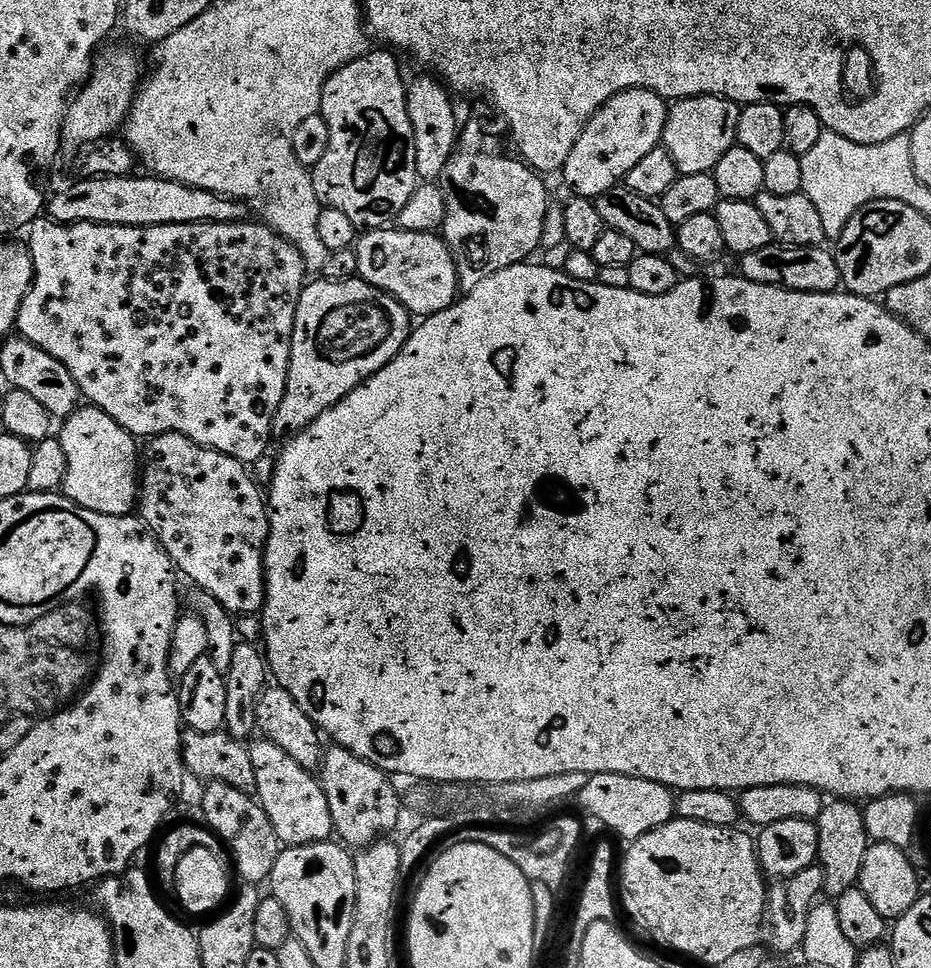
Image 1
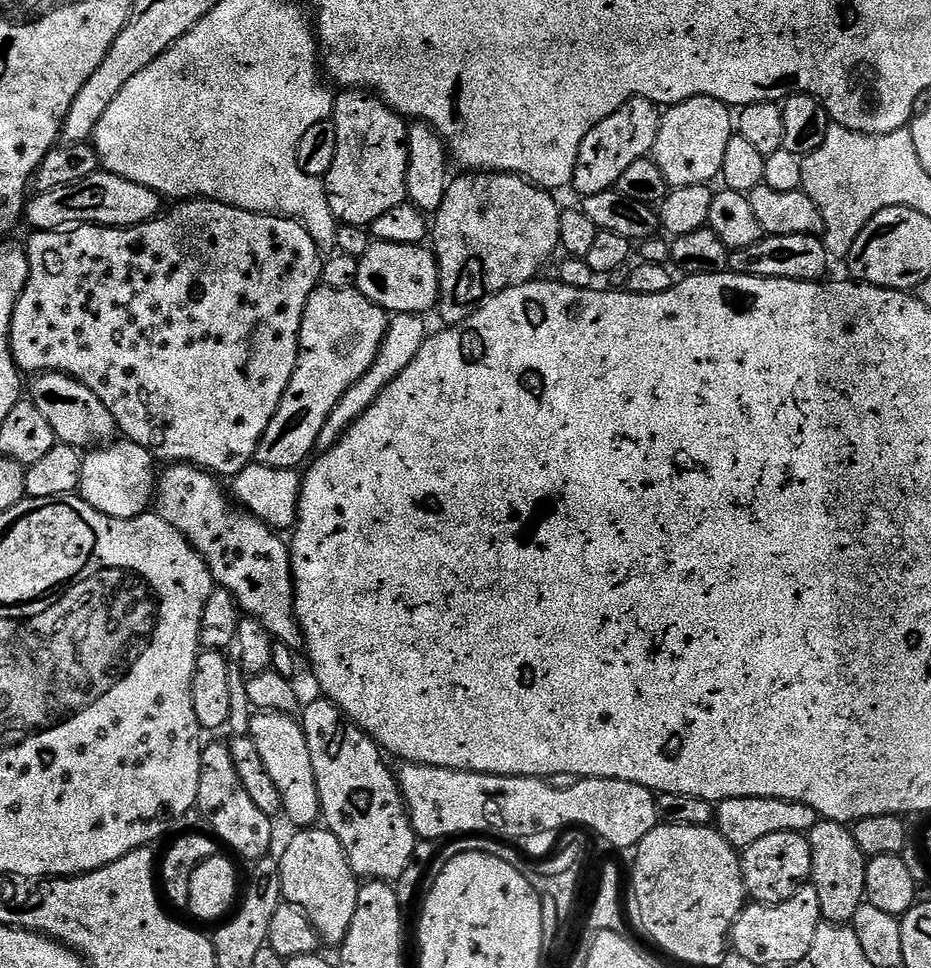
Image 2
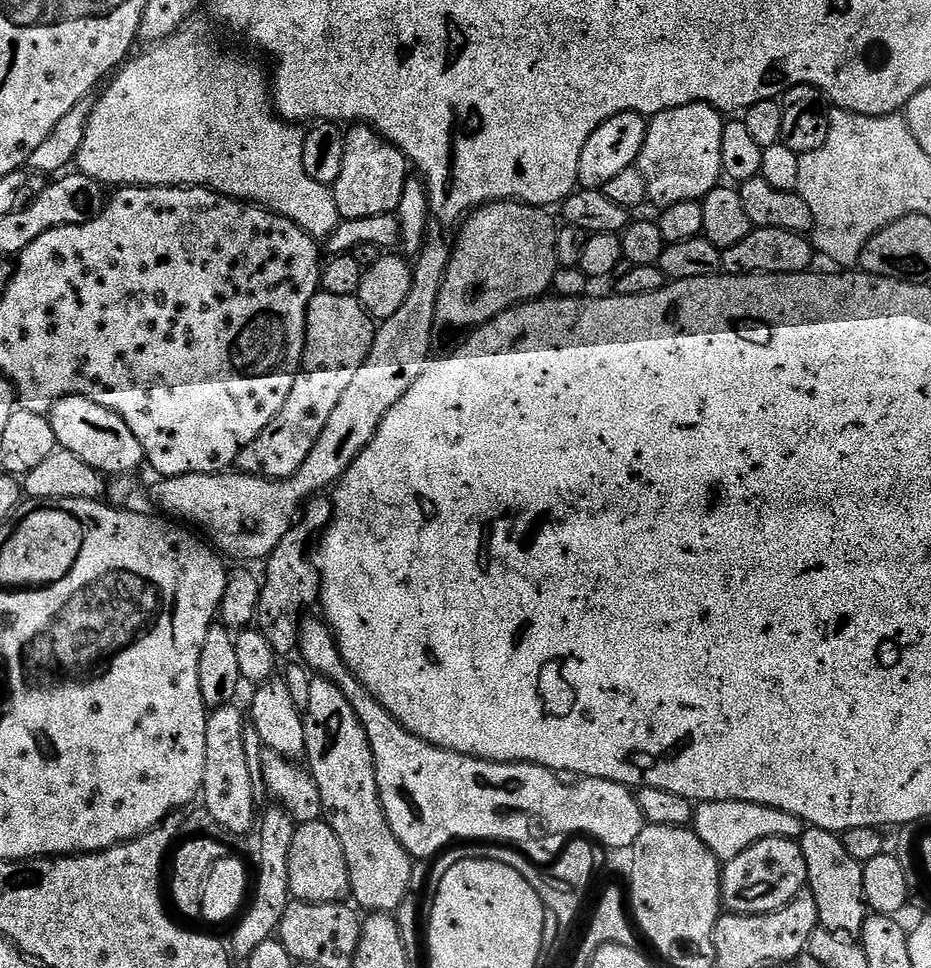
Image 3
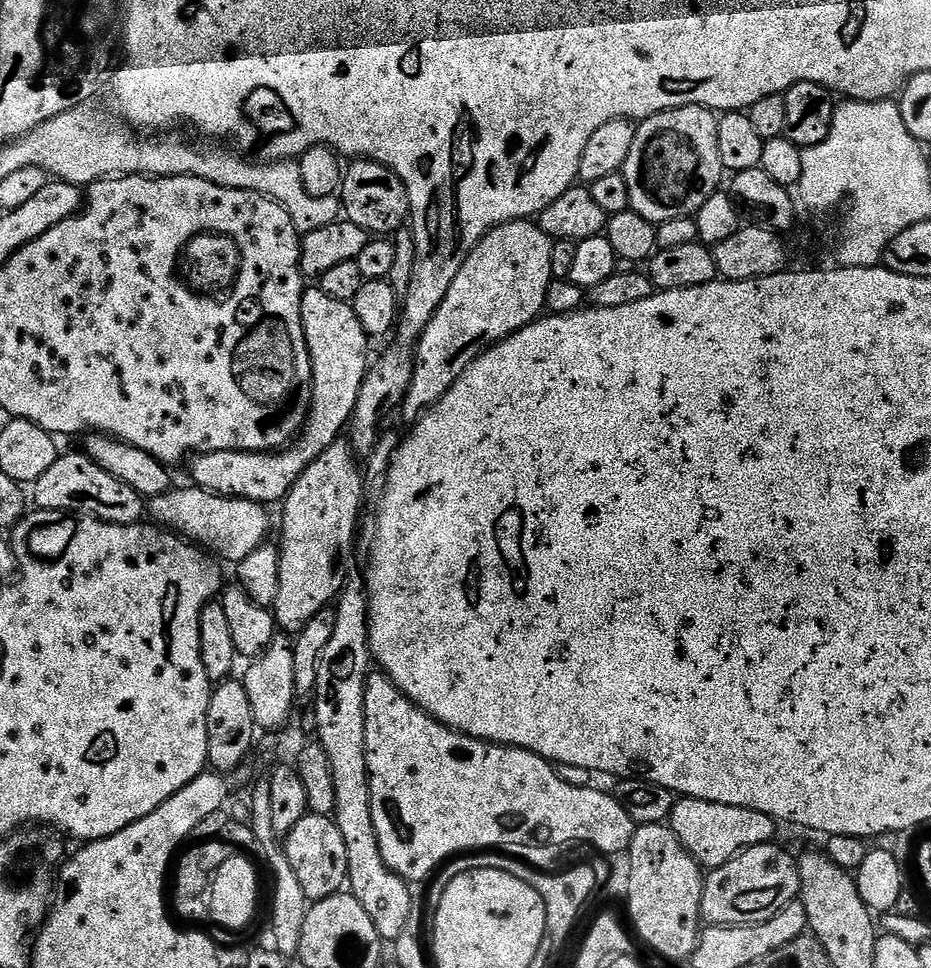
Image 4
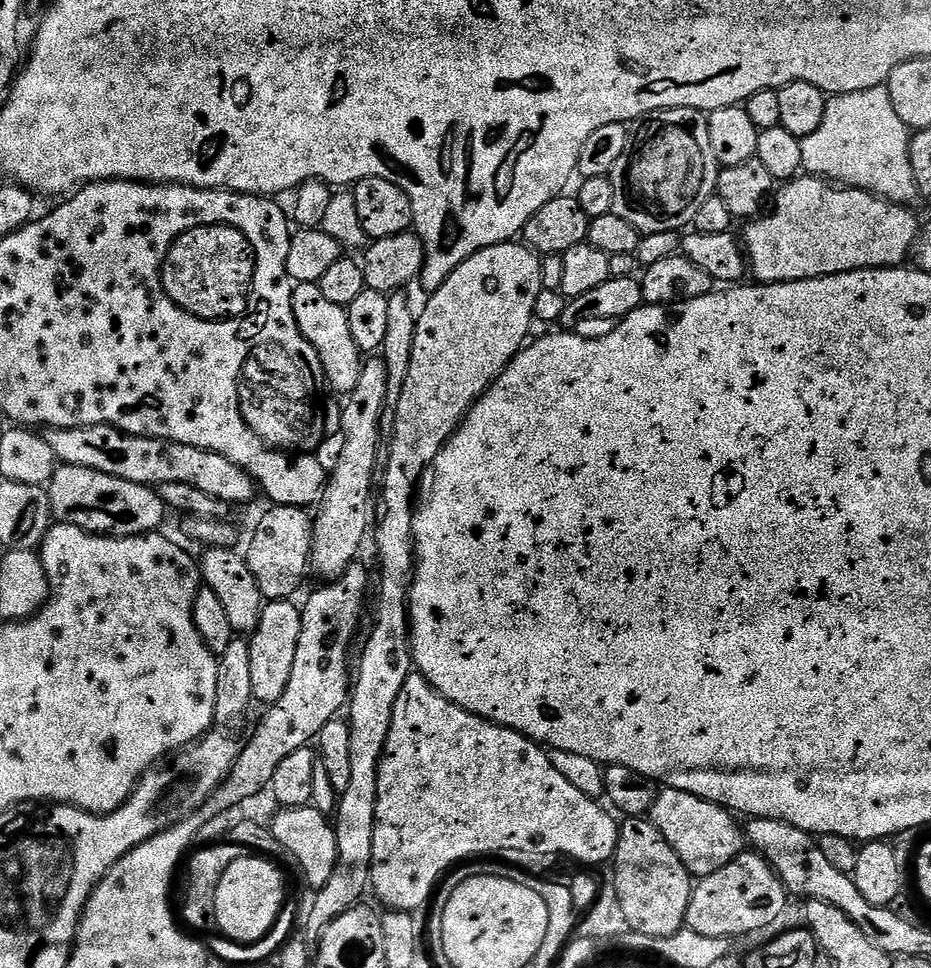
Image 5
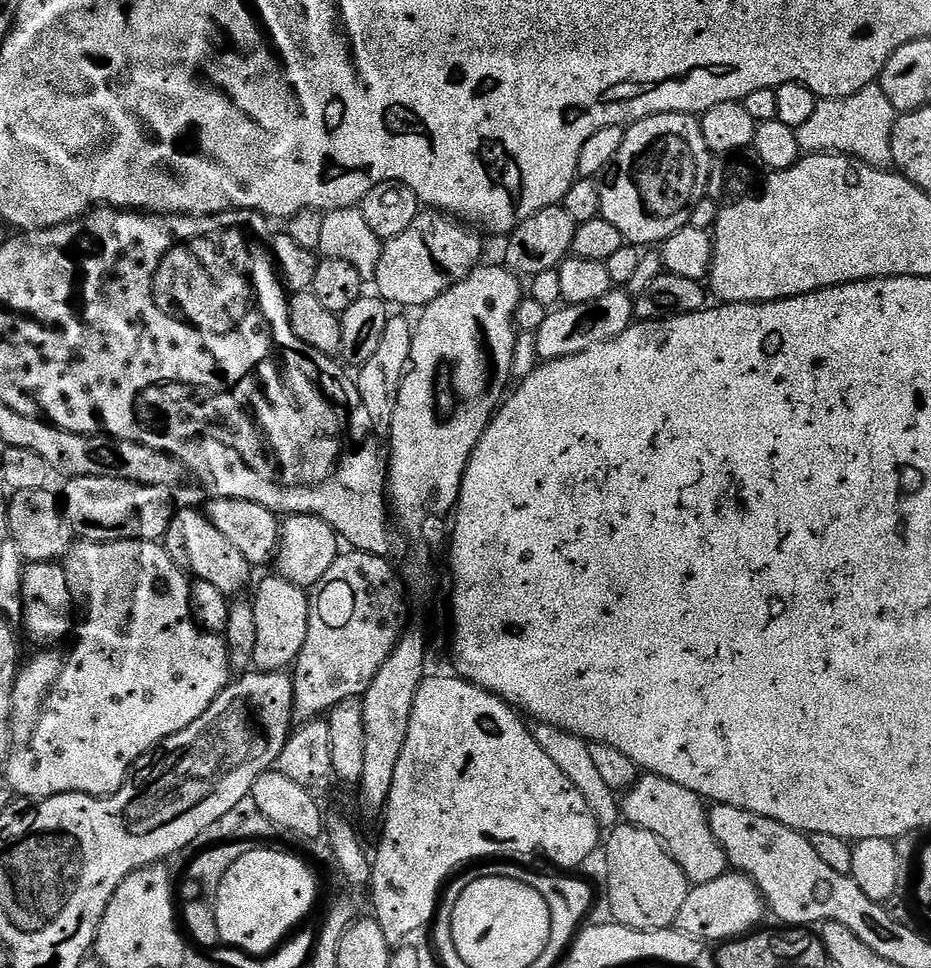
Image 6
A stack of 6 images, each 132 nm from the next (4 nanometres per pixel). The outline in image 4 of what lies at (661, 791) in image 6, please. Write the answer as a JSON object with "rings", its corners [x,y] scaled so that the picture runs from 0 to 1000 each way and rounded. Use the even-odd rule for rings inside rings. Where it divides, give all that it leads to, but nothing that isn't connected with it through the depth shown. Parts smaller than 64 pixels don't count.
{"rings":[[[740,822],[727,825],[720,844],[722,861],[733,870],[733,874],[742,882],[753,898],[774,897],[795,880],[815,872],[827,872],[835,867],[835,848],[828,847],[814,837],[801,837],[797,833],[764,831]]]}

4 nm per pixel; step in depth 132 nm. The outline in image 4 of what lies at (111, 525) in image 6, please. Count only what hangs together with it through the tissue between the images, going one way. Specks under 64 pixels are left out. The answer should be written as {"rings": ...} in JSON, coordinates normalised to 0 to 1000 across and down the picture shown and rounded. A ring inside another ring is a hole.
{"rings":[[[77,467],[74,471],[61,470],[58,481],[45,490],[32,504],[32,517],[40,526],[49,529],[71,529],[99,533],[115,541],[149,541],[157,533],[157,517],[143,504],[135,502],[122,490],[110,486],[92,469]]]}

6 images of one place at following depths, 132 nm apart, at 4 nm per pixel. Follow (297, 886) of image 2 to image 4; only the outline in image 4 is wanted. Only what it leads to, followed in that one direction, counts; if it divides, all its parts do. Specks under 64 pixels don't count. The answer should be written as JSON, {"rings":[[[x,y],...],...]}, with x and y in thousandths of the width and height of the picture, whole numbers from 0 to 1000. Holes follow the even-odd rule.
{"rings":[[[329,842],[324,849],[311,857],[304,869],[304,878],[310,887],[317,906],[324,915],[324,923],[332,932],[354,928],[366,920],[374,911],[374,892],[372,890],[372,870],[367,870],[367,857],[363,857],[357,843]]]}

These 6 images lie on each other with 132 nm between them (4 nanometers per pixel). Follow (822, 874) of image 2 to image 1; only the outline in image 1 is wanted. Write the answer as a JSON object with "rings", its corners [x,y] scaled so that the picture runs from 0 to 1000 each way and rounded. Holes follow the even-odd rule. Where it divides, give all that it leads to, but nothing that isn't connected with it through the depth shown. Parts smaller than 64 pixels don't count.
{"rings":[[[895,825],[886,830],[881,846],[875,848],[879,857],[879,896],[885,901],[885,921],[897,928],[909,919],[921,916],[926,903],[926,890],[930,886],[934,869],[930,862],[928,837],[923,830]]]}

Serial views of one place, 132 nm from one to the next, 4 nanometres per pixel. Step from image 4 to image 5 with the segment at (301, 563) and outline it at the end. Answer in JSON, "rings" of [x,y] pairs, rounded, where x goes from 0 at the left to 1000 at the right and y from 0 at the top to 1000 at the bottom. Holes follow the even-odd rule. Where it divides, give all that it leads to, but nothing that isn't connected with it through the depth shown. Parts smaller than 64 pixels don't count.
{"rings":[[[395,370],[390,373],[387,385],[385,386],[385,399],[380,399],[378,405],[373,406],[368,414],[365,428],[365,441],[367,443],[367,458],[363,463],[363,474],[357,481],[357,487],[352,493],[352,500],[348,504],[342,518],[342,524],[337,529],[335,538],[335,581],[333,584],[336,592],[340,591],[345,600],[351,601],[361,599],[378,583],[383,582],[387,565],[391,562],[391,553],[396,553],[397,542],[402,537],[402,500],[400,495],[405,495],[406,479],[404,474],[409,474],[408,454],[408,433],[412,427],[412,416],[417,406],[417,387],[411,371]]]}

